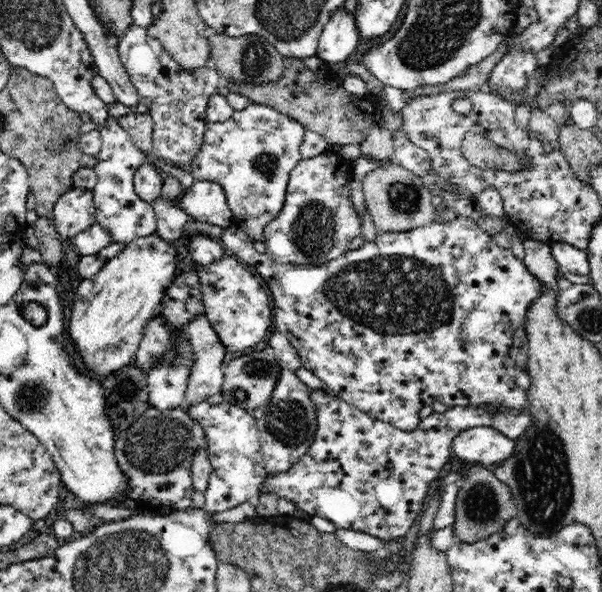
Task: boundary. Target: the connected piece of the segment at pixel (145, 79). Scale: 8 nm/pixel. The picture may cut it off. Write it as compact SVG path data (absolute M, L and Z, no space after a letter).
M134 23L120 37L117 48L123 67L135 86L139 103L147 105L151 115L153 154L174 161L174 167L191 168L191 161L201 152L209 123L206 118L208 101L224 79L217 70L206 66L193 72L184 71L154 37L152 29L140 28Z

